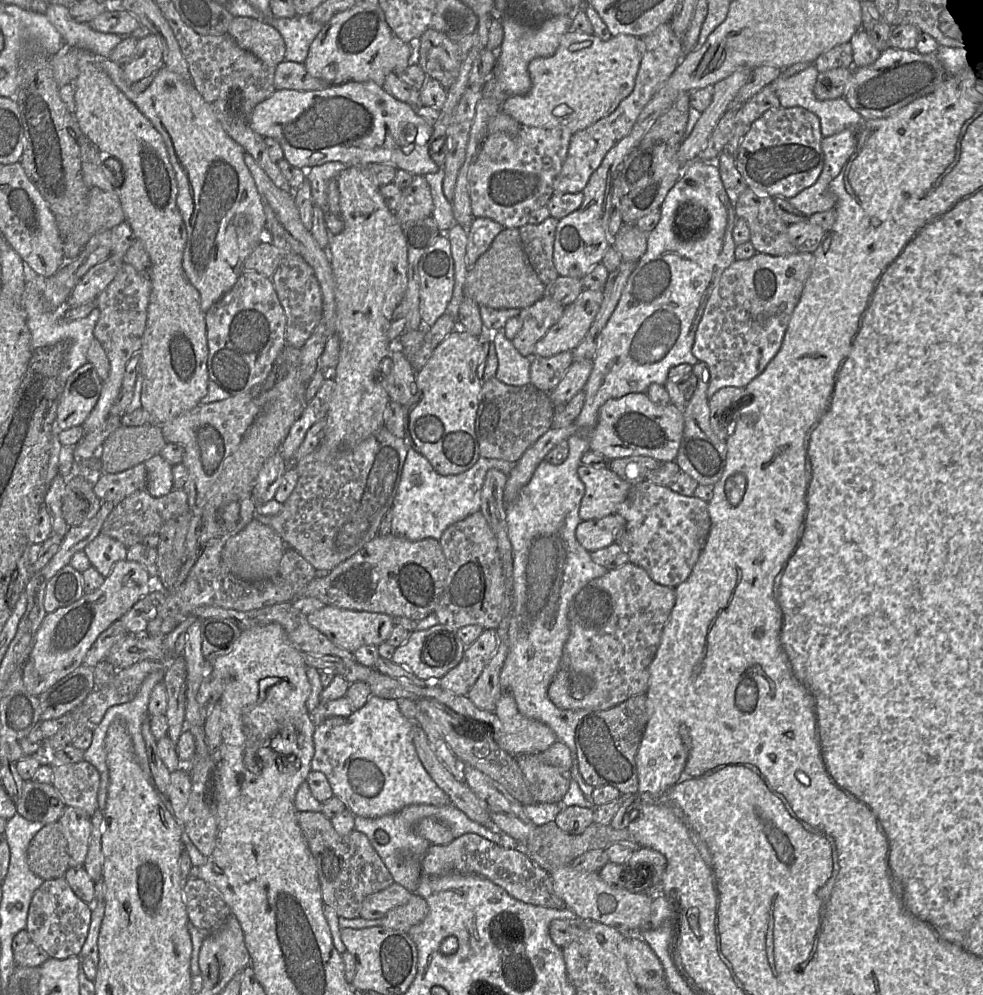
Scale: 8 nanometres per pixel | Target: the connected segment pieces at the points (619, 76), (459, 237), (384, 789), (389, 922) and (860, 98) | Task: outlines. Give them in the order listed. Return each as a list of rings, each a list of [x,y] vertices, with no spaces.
[[[570,29],[562,36],[552,56],[535,58],[529,63],[528,72],[532,83],[530,91],[525,95],[506,98],[501,110],[526,127],[560,129],[572,134],[587,128],[611,114],[633,91],[642,58],[637,42],[638,37],[632,35],[620,34],[603,41],[594,34]]]
[[[455,223],[445,236],[450,242],[455,268],[455,285],[446,313],[458,322],[459,307],[465,297],[464,285],[468,272],[466,266],[467,229]]]
[[[371,695],[366,704],[358,710],[353,711],[349,716],[329,717],[315,725],[313,733],[314,755],[311,760],[311,770],[322,772],[328,779],[333,794],[340,798],[354,816],[377,818],[401,811],[404,807],[412,804],[427,804],[434,806],[446,806],[451,803],[449,796],[434,782],[422,765],[412,738],[414,722],[408,720],[401,712],[396,699],[385,699]]]
[[[413,894],[405,904],[393,908],[382,918],[375,920],[380,927],[407,933],[412,926],[420,923],[427,913],[426,901],[417,894]]]
[[[889,47],[871,65],[853,67],[852,77],[843,99],[863,119],[887,118],[913,101],[934,92],[949,77],[936,52],[922,54],[916,50]]]

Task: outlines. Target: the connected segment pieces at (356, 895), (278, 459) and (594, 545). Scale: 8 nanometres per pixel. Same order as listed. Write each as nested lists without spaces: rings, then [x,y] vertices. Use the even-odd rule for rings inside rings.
[[[297,811],[297,819],[316,862],[323,904],[331,907],[339,917],[358,918],[363,900],[394,882],[381,858],[364,833],[353,829],[347,835],[338,834],[321,811]]]
[[[280,451],[265,461],[259,471],[252,491],[255,508],[260,504],[275,499],[275,494],[286,470],[287,462],[285,462]]]
[[[615,513],[600,519],[582,520],[575,531],[577,541],[589,552],[615,543],[615,538],[626,524],[625,518]]]

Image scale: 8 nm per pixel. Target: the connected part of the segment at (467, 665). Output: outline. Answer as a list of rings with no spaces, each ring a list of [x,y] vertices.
[[[484,629],[468,647],[460,663],[438,680],[437,684],[457,695],[466,696],[497,648],[496,629]]]

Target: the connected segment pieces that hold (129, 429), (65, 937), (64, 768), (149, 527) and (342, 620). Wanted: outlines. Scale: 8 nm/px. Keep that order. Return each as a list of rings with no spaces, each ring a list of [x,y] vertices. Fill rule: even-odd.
[[[159,424],[120,425],[102,444],[98,453],[102,473],[119,473],[160,453],[165,440]]]
[[[64,877],[44,881],[34,893],[27,917],[27,931],[31,941],[54,959],[78,956],[86,940],[91,910],[79,899]]]
[[[90,763],[50,764],[52,785],[66,806],[84,810],[90,817],[98,810],[100,774]]]
[[[173,489],[162,497],[153,497],[147,490],[139,490],[114,506],[105,519],[101,533],[122,542],[127,548],[140,543],[144,537],[158,534],[161,527],[170,519],[176,519],[188,511],[184,489]]]
[[[324,605],[308,614],[307,620],[311,626],[323,633],[335,645],[351,653],[363,645],[377,647],[386,642],[394,627],[393,618],[387,614],[348,610],[330,605]]]

